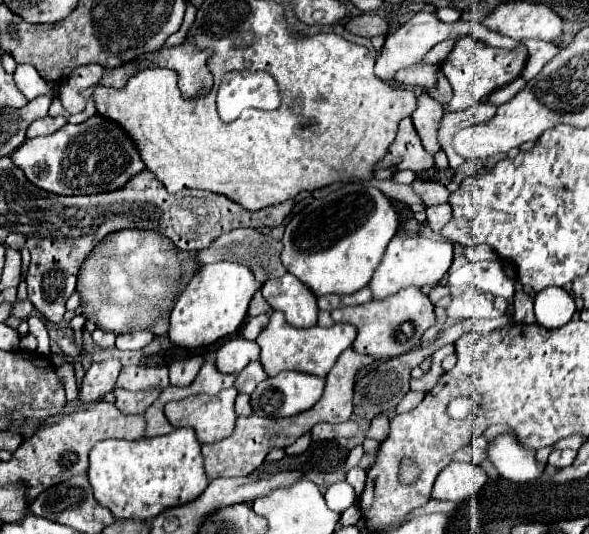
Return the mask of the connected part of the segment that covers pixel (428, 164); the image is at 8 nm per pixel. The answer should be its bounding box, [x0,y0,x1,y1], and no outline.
[374,118,434,180]

